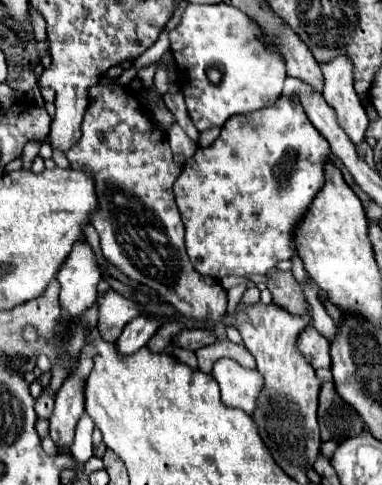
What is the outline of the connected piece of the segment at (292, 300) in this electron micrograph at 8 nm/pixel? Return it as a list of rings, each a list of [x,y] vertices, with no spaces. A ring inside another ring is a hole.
[[[270,269],[270,273],[266,273],[266,283],[272,293],[272,301],[276,305],[284,307],[294,315],[306,315],[310,311],[302,287],[298,285],[298,281],[292,277],[290,271]]]

